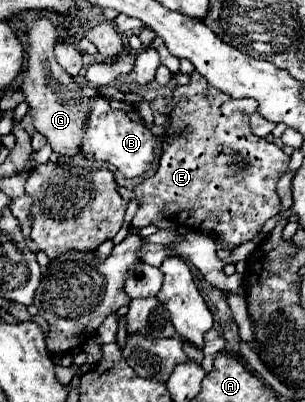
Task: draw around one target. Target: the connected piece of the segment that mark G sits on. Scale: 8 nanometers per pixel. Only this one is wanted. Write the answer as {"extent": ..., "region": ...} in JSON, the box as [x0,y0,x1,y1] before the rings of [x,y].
{"extent":[23,18,91,160],"region":[[[39,18],[29,34],[29,48],[27,48],[27,68],[23,72],[23,94],[27,104],[31,106],[29,114],[33,118],[33,126],[41,132],[53,152],[61,158],[71,160],[83,146],[83,120],[87,120],[87,112],[91,112],[91,102],[83,96],[81,86],[57,64],[53,56],[53,46],[57,42],[55,26],[47,18]]]}

